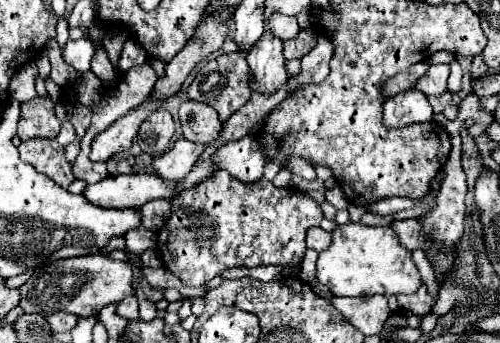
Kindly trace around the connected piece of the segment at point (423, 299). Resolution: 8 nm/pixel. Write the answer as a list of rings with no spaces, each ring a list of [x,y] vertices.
[[[422,283],[422,287],[414,295],[396,295],[396,297],[398,297],[398,307],[404,311],[410,311],[414,315],[430,313],[436,303],[436,299],[428,293],[426,283]]]

